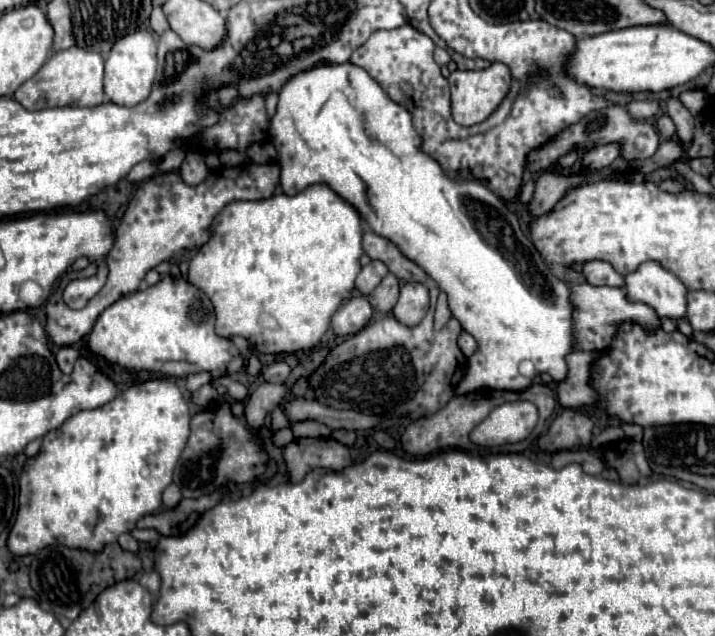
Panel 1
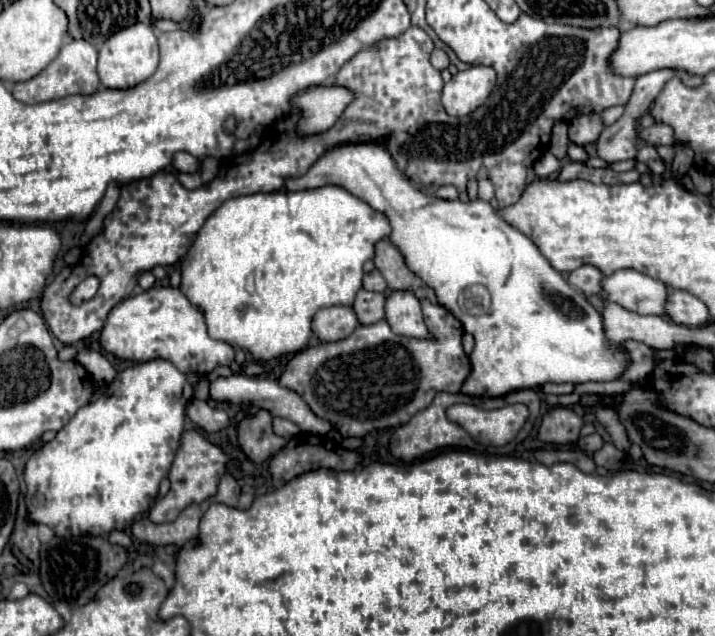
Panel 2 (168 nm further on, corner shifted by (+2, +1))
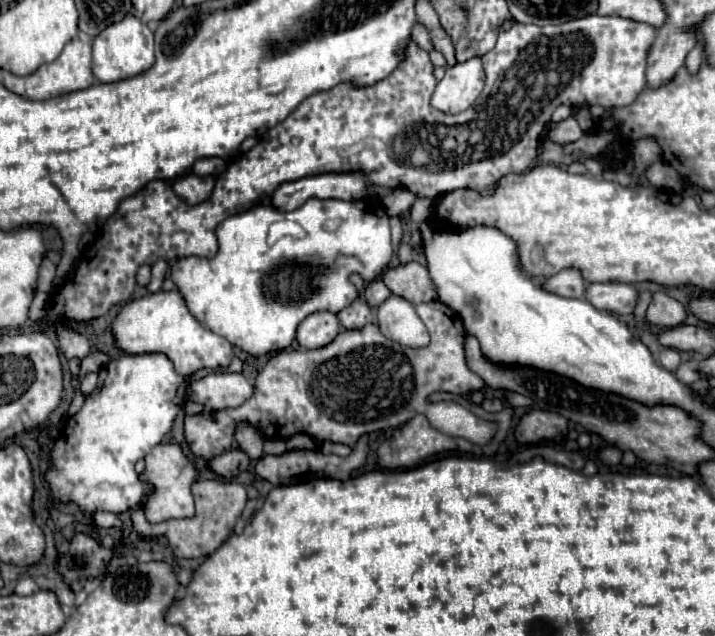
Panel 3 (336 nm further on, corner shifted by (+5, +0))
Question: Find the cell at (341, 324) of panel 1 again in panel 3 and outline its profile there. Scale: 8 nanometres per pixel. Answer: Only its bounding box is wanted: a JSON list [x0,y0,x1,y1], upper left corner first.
[296,311,342,349]

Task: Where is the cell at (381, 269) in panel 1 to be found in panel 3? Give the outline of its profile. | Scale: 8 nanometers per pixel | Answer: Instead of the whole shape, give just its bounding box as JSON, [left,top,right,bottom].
[364,277,390,307]

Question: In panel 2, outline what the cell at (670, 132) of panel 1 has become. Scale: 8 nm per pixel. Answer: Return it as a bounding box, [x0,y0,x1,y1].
[639,124,673,146]

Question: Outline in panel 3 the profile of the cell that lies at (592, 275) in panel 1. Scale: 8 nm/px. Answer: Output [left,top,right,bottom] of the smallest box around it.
[544,269,586,299]

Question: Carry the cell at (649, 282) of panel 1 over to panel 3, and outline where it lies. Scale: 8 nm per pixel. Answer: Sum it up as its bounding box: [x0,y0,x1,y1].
[586,283,638,315]

